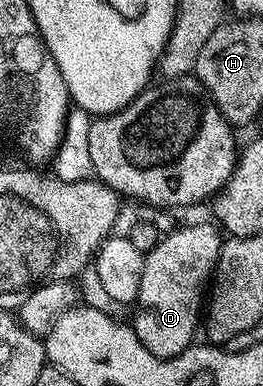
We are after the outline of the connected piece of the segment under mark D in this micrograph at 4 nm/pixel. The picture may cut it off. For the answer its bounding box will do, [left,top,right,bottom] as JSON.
[132,224,222,359]

